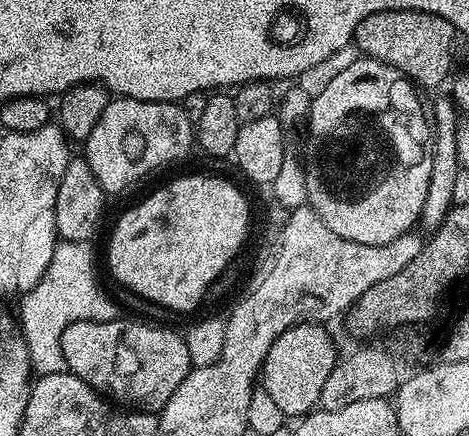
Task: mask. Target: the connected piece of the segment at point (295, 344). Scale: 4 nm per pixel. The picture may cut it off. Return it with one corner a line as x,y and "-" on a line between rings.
318,322
295,324
273,341
260,370
261,387
286,418
294,419
312,412
319,402
325,380
338,364
339,354
330,335

